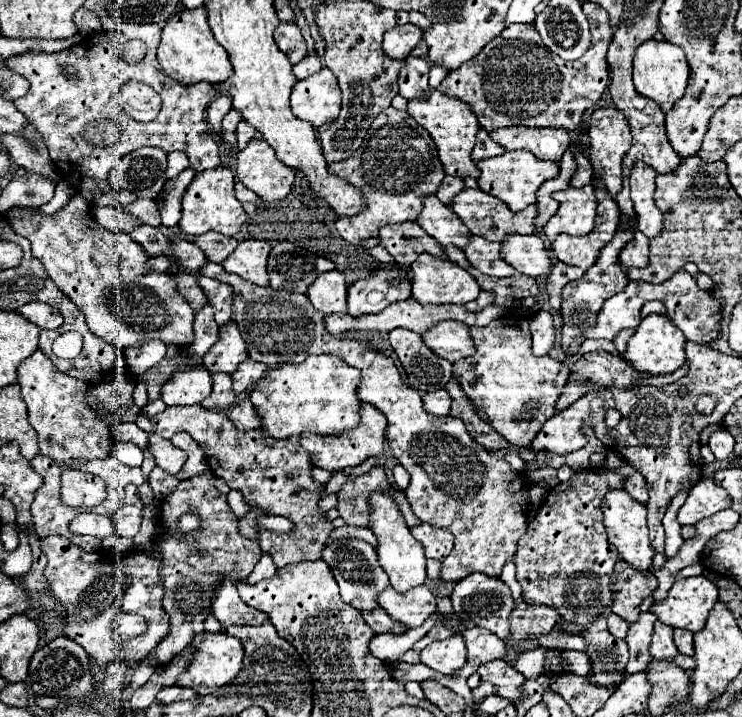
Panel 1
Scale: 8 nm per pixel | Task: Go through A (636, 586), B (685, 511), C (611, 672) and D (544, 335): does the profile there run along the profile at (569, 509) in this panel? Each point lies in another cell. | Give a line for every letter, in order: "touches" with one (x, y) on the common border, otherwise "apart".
A: touches (610, 585)
B: apart
C: touches (592, 622)
D: apart

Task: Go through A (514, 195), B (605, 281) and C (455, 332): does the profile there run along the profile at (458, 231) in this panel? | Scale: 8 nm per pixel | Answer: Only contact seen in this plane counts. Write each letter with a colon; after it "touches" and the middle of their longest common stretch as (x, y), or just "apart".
A: apart
B: apart
C: apart

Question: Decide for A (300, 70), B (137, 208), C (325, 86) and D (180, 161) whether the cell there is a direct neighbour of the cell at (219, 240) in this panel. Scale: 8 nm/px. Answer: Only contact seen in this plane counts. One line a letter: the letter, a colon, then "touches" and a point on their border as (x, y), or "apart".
A: apart
B: apart
C: apart
D: apart

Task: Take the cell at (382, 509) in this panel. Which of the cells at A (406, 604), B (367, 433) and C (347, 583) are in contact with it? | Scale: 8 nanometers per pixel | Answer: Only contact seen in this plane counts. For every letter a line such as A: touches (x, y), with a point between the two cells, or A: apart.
A: touches (406, 590)
B: apart
C: touches (381, 567)

